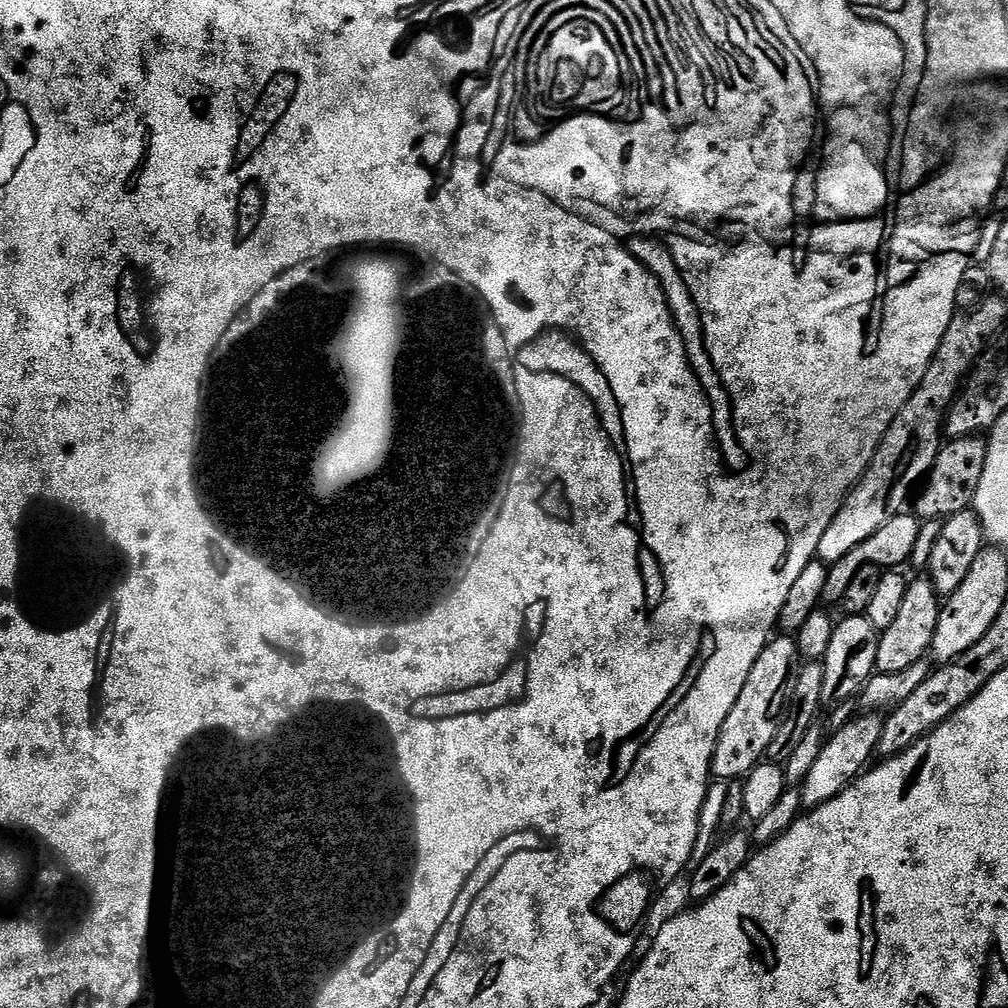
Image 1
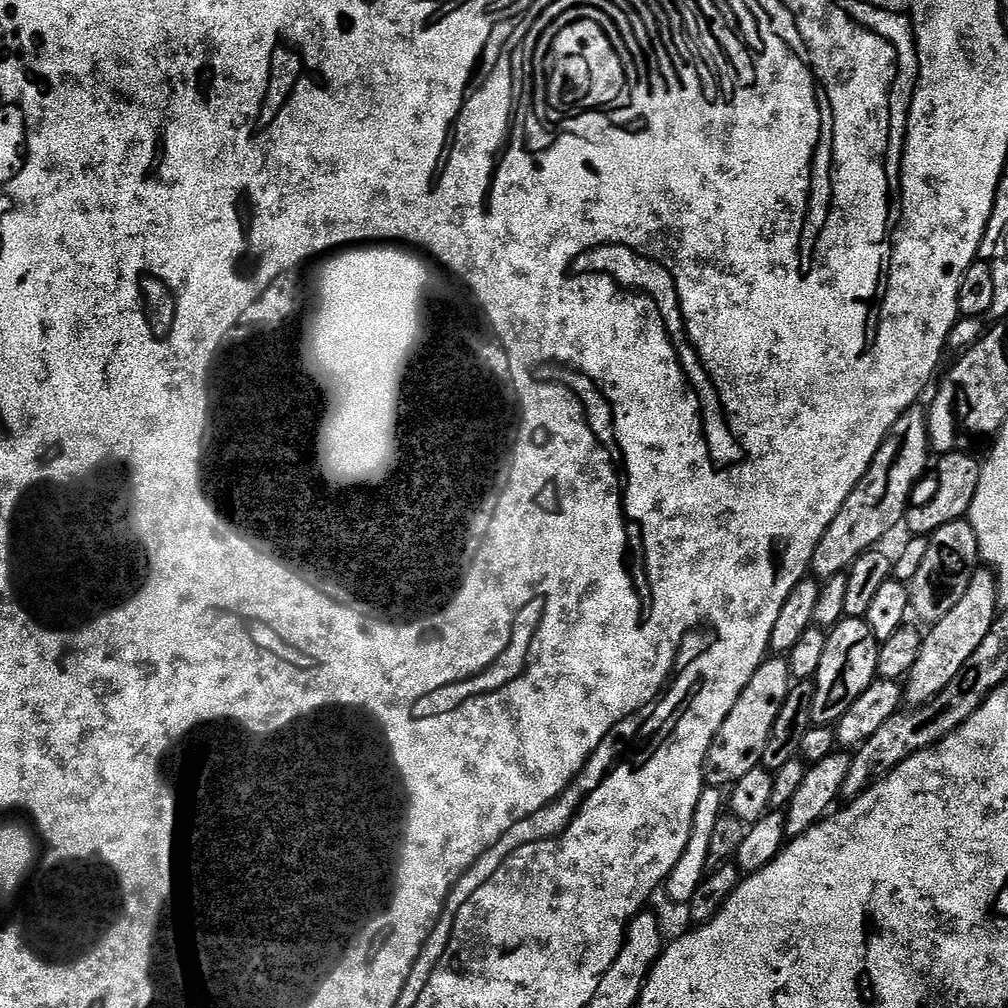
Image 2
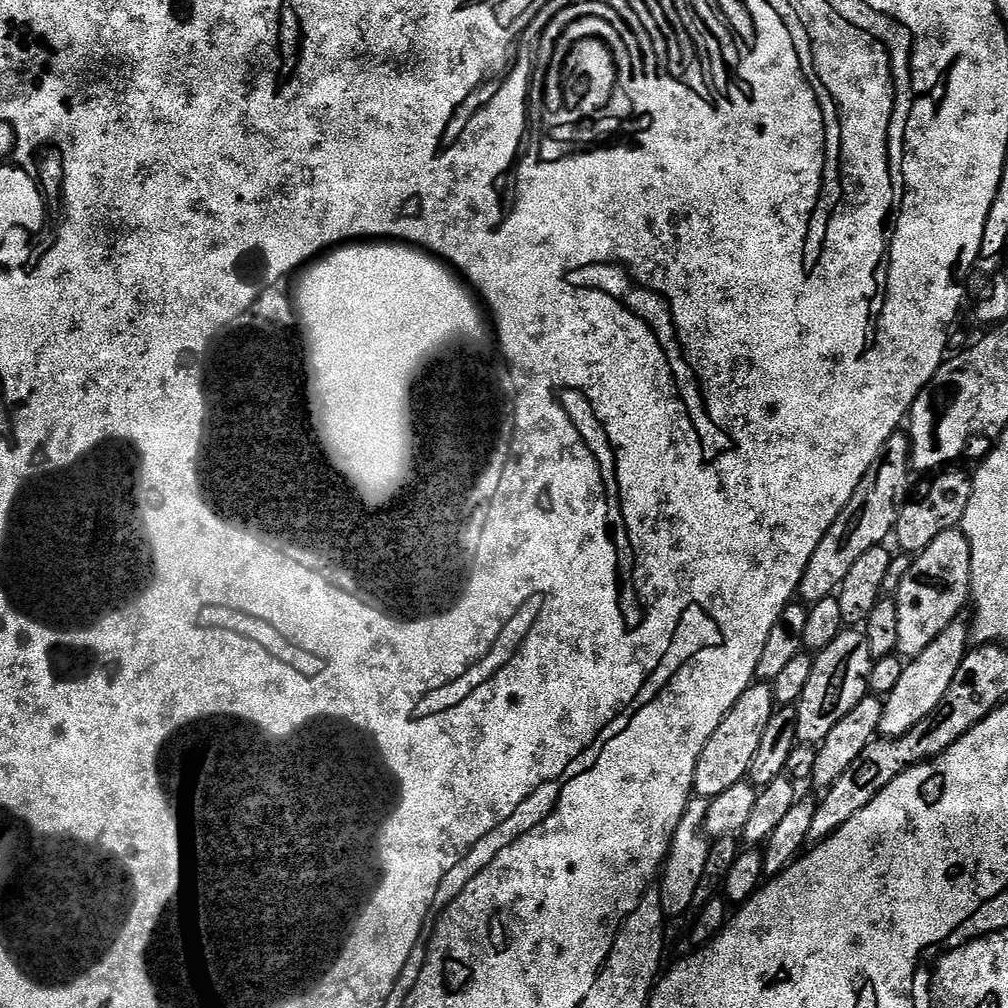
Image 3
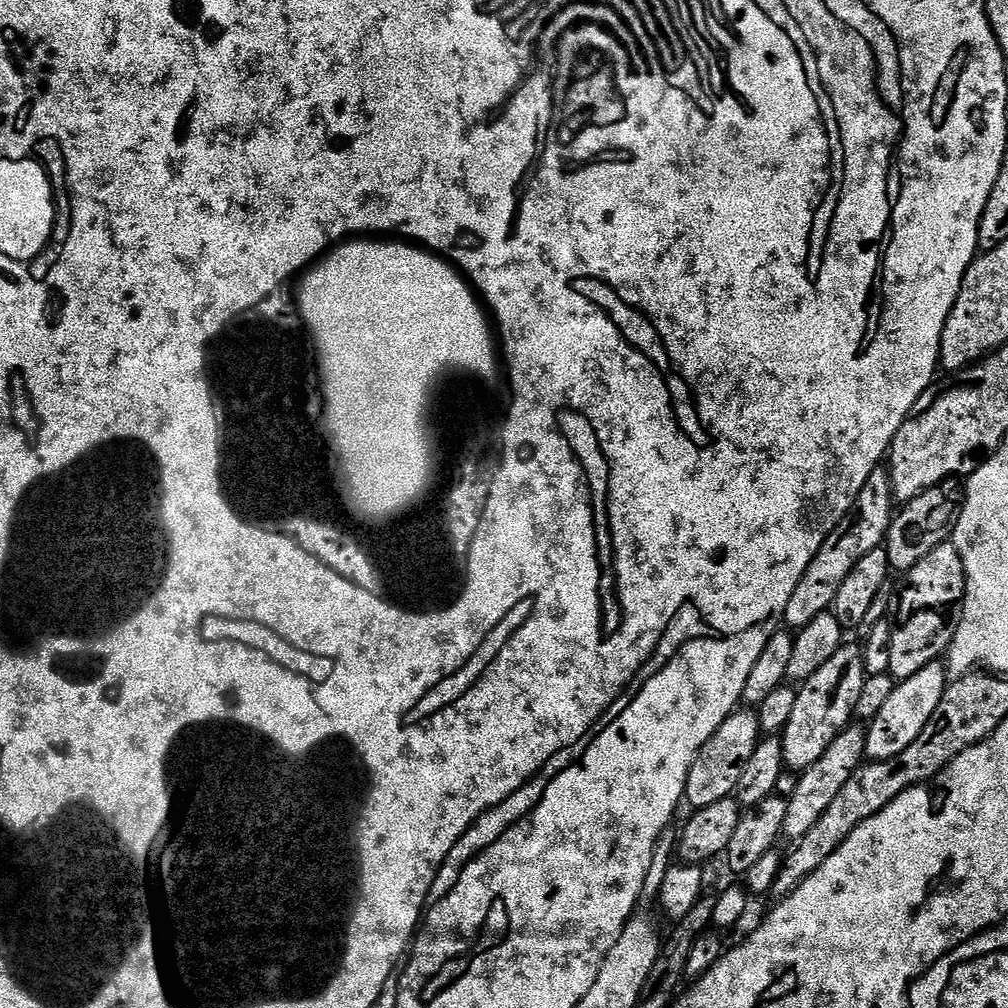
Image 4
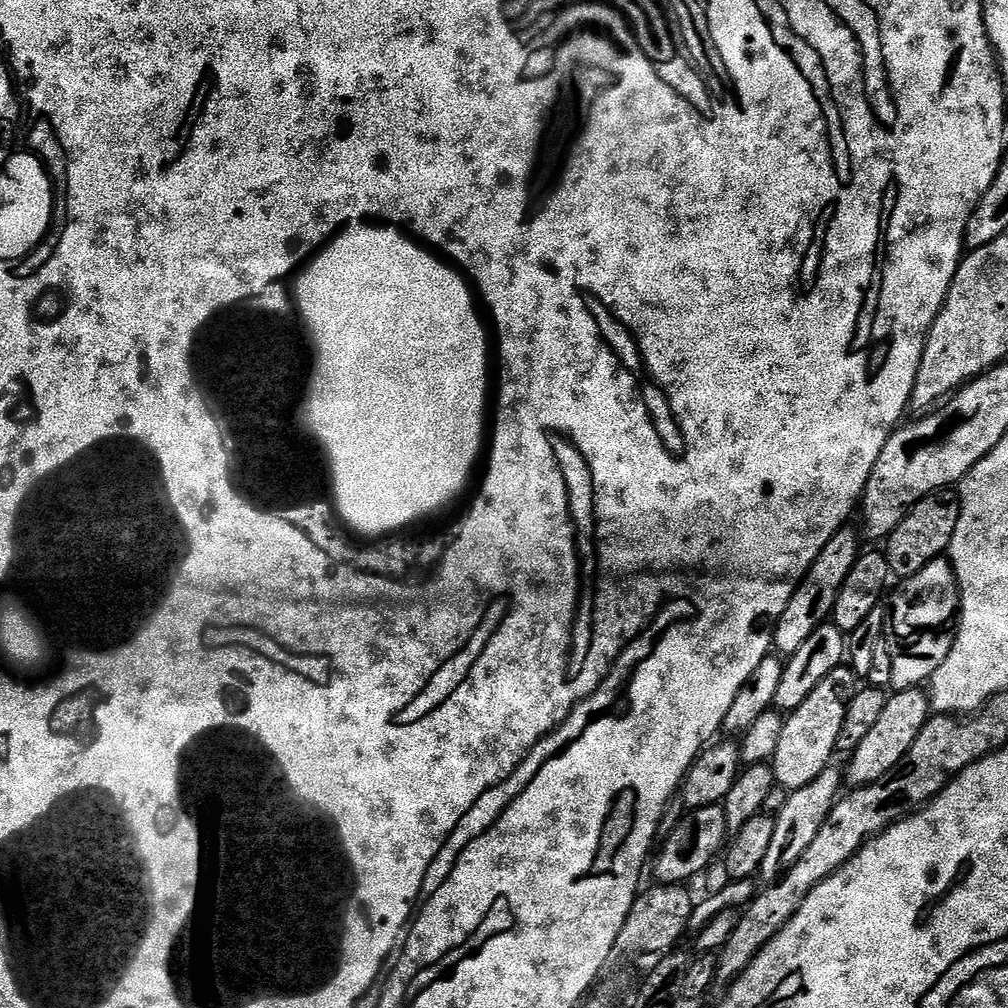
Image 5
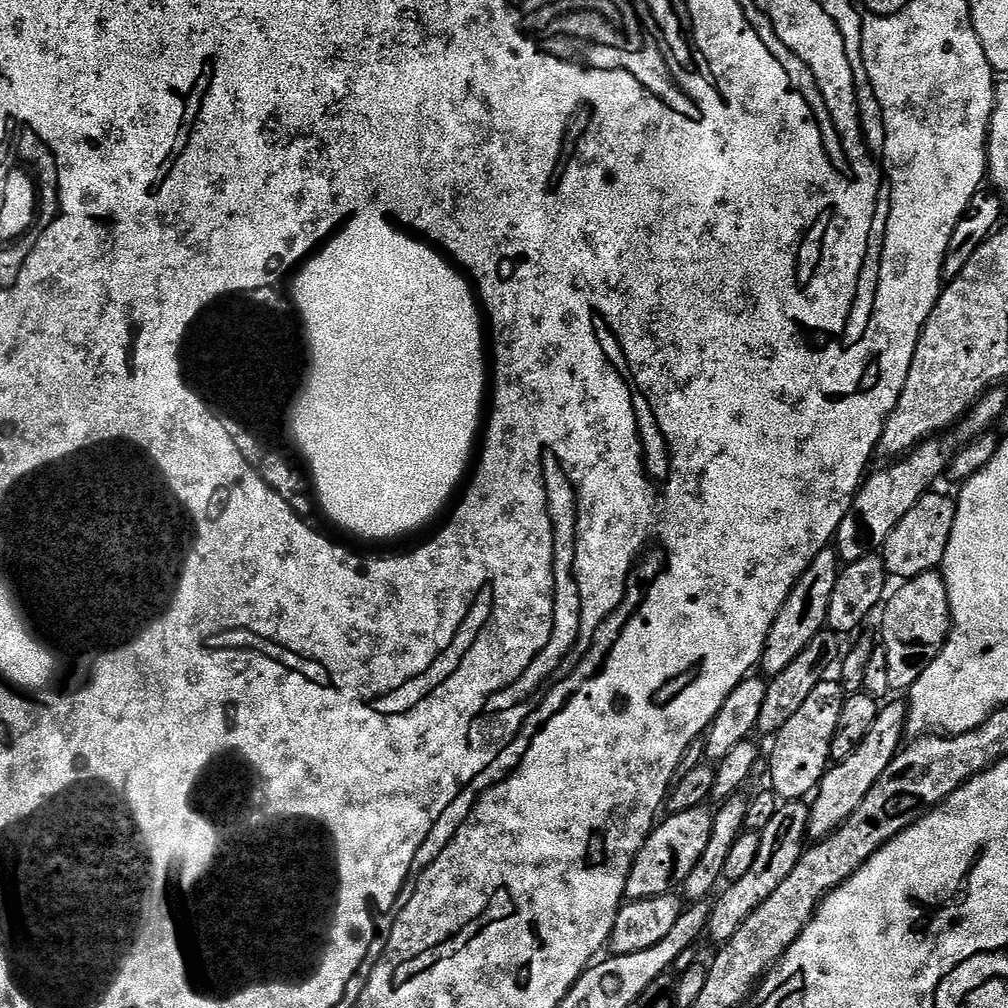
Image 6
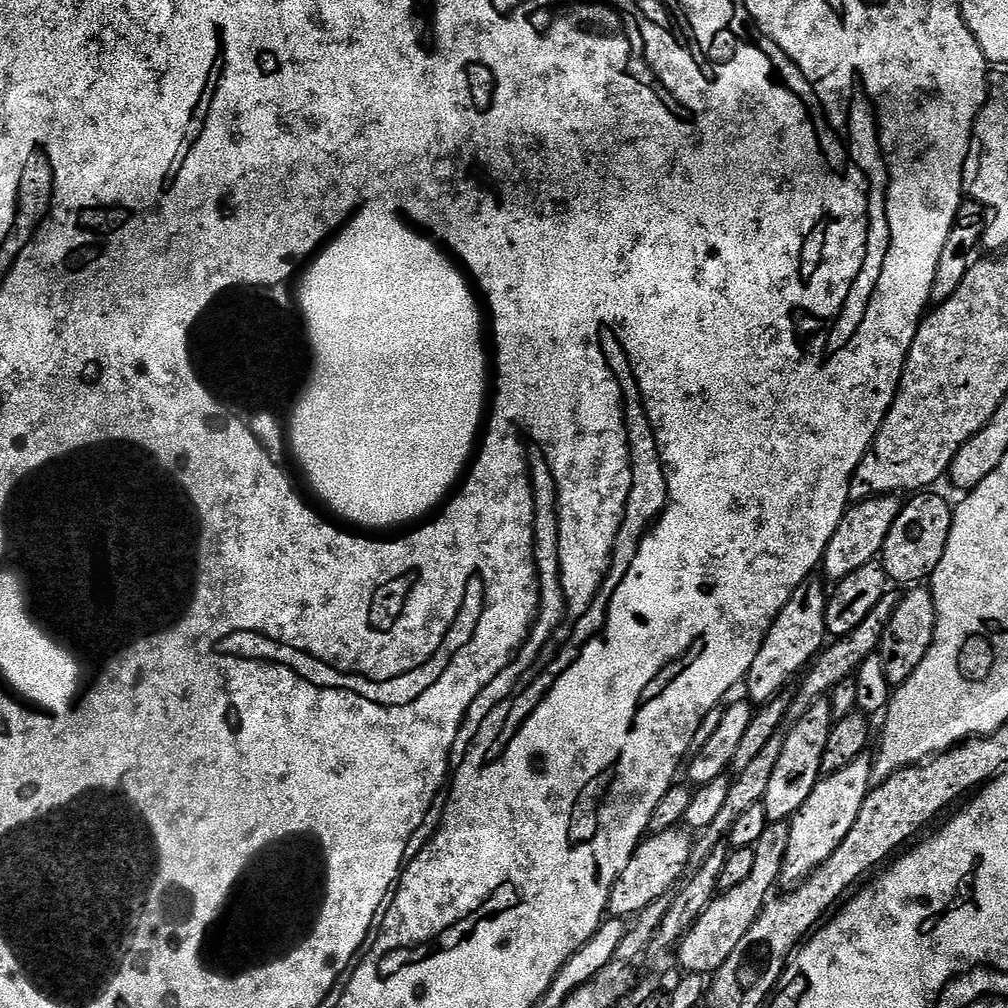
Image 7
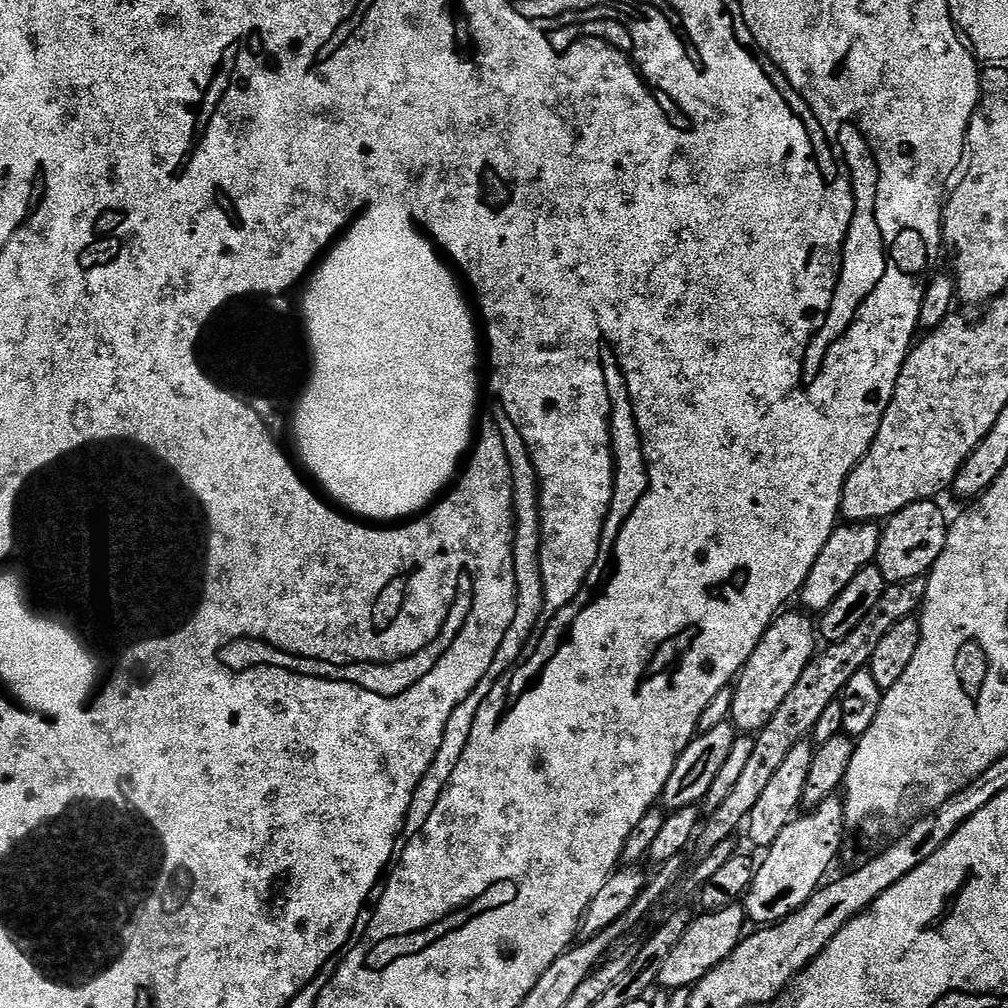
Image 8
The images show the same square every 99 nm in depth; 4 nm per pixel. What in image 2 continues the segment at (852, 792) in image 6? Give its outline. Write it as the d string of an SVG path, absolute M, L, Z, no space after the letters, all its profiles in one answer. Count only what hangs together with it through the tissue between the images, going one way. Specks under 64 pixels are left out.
M987 566L977 567L970 578L970 586L966 586L966 594L958 601L958 606L946 614L937 624L931 625L923 633L918 662L908 671L906 683L903 685L904 698L909 705L929 704L938 693L950 686L950 681L958 675L958 670L966 666L970 654L978 650L982 638L990 634L990 626L994 626L998 615L1000 596L996 592L996 573Z

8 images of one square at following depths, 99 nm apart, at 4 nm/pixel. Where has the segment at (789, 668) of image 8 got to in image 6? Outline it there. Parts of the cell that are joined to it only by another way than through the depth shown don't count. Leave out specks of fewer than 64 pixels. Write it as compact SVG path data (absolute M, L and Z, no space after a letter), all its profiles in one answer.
M835 547L822 549L786 598L778 618L774 618L774 626L770 626L770 634L766 638L766 646L758 665L759 671L765 677L782 674L782 670L786 670L786 666L790 666L790 662L794 662L794 658L798 658L798 654L802 654L802 650L810 646L810 638L825 631L830 610L830 594L834 594L834 582L838 582L839 577L840 568Z

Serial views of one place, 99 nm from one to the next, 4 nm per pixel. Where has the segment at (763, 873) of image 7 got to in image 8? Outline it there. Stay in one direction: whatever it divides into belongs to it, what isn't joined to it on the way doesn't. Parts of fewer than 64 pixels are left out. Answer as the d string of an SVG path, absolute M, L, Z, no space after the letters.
M739 903L731 904L729 908L718 908L697 915L692 925L682 934L682 942L674 946L674 954L666 961L660 975L659 987L661 989L675 990L677 988L692 988L710 970L714 970L723 960L730 958L746 935L746 912Z

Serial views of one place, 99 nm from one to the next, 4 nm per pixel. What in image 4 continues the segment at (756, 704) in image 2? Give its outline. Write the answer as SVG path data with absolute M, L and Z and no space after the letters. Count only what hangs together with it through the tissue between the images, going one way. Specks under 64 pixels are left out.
M744 706L731 712L726 722L722 722L722 726L714 730L710 742L702 746L698 758L694 758L690 774L686 778L684 800L692 803L693 809L698 809L729 799L735 793L738 778L742 775L742 770L746 770L746 762L750 762L761 739L760 717L751 707Z

